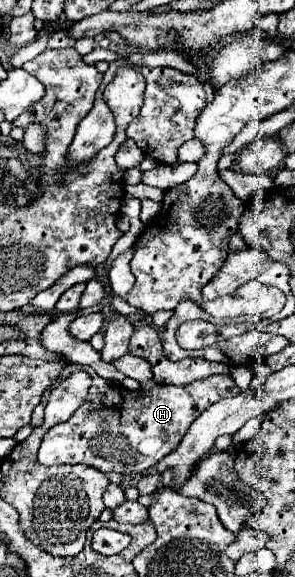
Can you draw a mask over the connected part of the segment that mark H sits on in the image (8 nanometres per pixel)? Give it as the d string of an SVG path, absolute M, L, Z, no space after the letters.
M69 364L57 379L62 382L77 370L85 370L92 378L87 402L65 422L53 426L39 448L39 462L45 466L53 464L87 464L101 472L119 474L141 474L153 468L163 456L173 452L187 428L213 402L237 396L241 390L235 386L231 376L207 376L185 386L157 384L151 390L126 390L97 376L89 366Z

